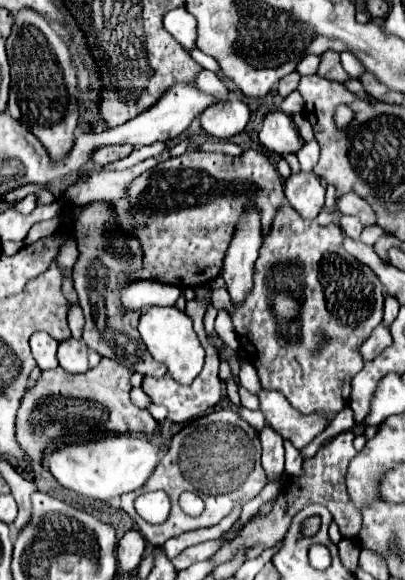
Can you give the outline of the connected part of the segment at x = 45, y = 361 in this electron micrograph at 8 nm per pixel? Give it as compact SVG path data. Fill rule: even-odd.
M46 332L32 334L30 348L32 348L34 360L36 360L36 364L38 364L40 370L52 370L52 368L58 366L58 360L56 360L58 340L50 338L50 334L46 334Z

